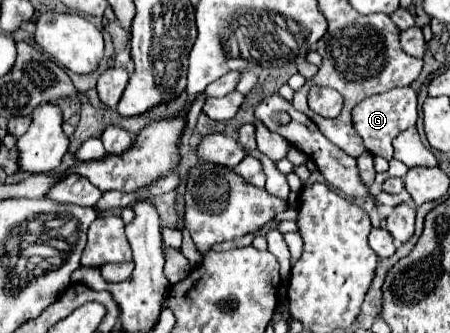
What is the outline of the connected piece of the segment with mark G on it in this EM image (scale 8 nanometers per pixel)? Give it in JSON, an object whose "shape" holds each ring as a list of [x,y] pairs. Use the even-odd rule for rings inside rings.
{"shape":[[[395,87],[387,93],[379,93],[375,97],[363,99],[359,105],[355,105],[355,109],[351,111],[351,117],[353,117],[353,127],[361,135],[367,151],[371,155],[379,155],[391,161],[393,159],[393,147],[391,147],[393,139],[407,127],[415,125],[417,121],[417,95],[411,87]]]}

